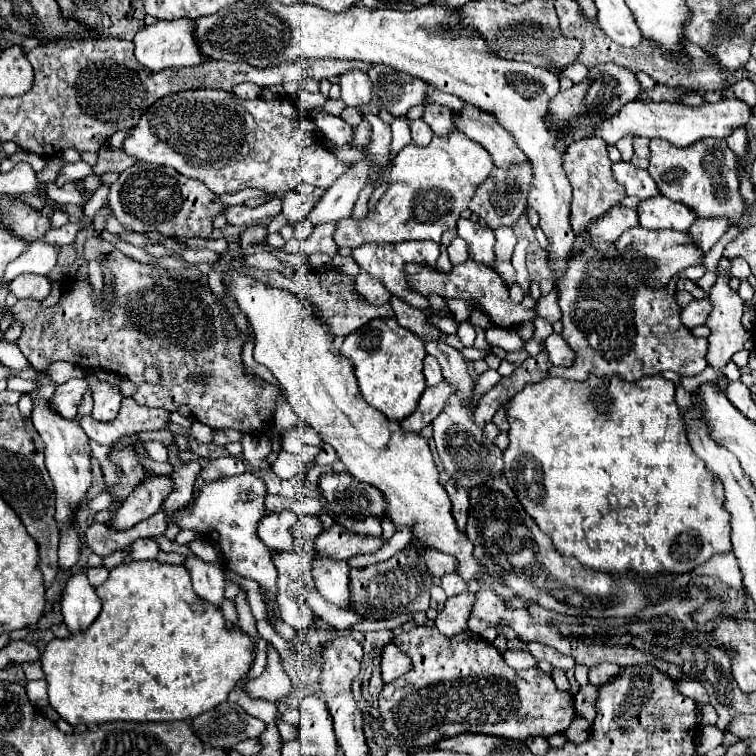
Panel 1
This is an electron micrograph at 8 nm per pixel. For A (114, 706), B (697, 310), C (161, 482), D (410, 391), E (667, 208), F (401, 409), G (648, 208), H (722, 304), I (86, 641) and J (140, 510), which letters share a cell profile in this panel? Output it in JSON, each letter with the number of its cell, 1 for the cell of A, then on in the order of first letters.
{"A":1,"B":2,"C":3,"D":4,"E":5,"F":4,"G":5,"H":6,"I":1,"J":3}

